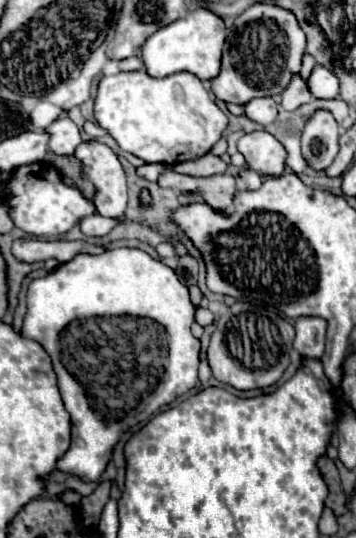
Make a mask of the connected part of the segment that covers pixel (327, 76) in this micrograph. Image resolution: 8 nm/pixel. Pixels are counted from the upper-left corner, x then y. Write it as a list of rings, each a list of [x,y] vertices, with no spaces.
[[[315,65],[313,73],[309,77],[309,89],[315,97],[335,99],[339,95],[337,75],[331,69],[325,69],[325,65]]]

